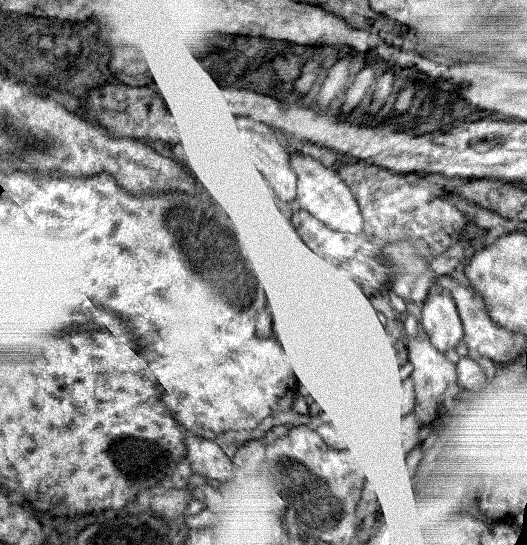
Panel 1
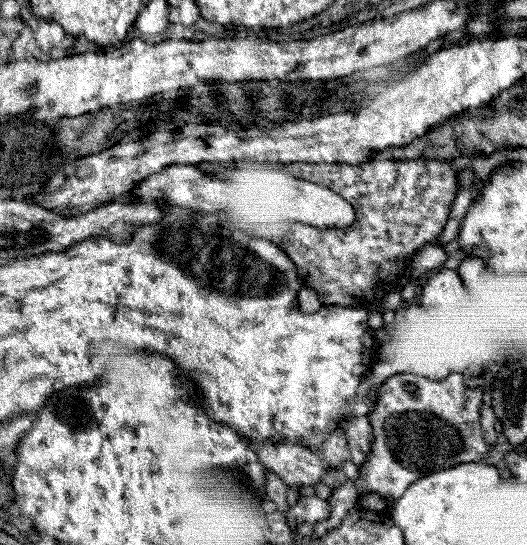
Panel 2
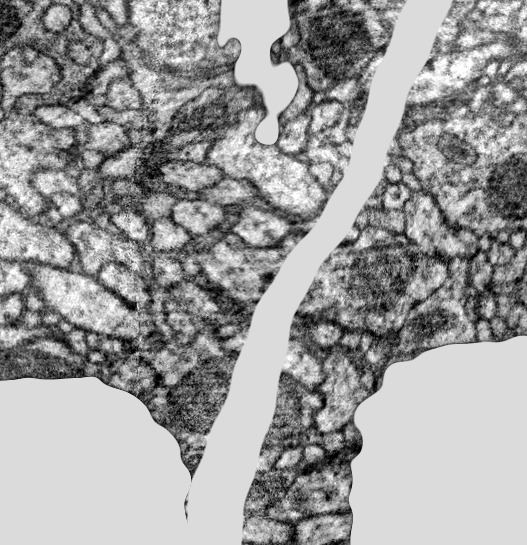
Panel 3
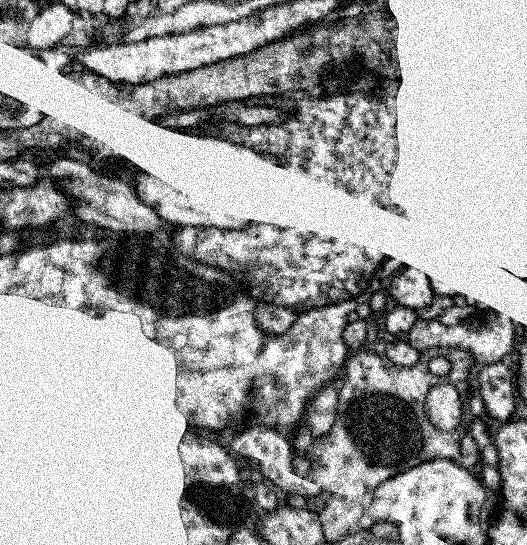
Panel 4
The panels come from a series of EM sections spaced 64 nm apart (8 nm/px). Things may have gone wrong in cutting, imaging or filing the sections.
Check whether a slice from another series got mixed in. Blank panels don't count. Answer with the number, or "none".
3

